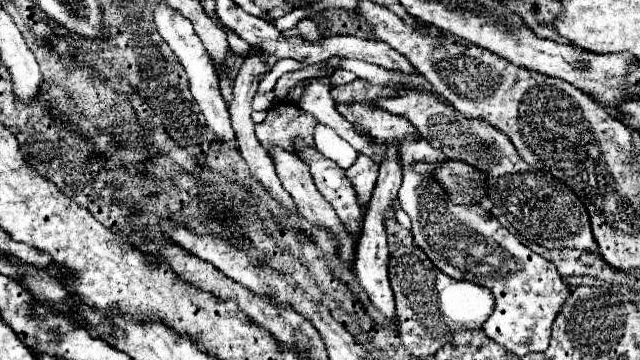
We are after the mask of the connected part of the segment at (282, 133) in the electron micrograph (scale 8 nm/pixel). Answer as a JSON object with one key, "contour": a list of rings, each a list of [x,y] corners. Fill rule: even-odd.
{"contour":[[[277,102],[267,110],[267,118],[255,124],[255,136],[265,150],[273,146],[281,146],[283,150],[297,154],[295,150],[297,138],[303,138],[307,146],[315,146],[313,142],[315,126],[317,120],[309,112],[293,104]]]}

